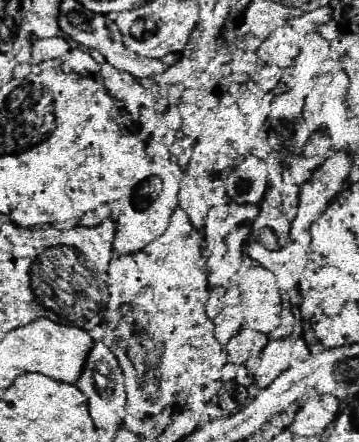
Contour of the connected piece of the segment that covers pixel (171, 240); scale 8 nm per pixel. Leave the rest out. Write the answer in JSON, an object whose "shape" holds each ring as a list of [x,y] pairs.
{"shape":[[[175,209],[167,231],[153,239],[145,249],[137,253],[125,253],[109,263],[109,305],[107,305],[107,335],[99,339],[115,353],[125,375],[127,407],[139,419],[155,415],[175,401],[187,401],[195,387],[209,385],[221,379],[221,369],[229,361],[225,347],[213,335],[213,323],[203,313],[207,299],[205,287],[205,259],[199,249],[199,235],[187,221],[183,209]]]}

